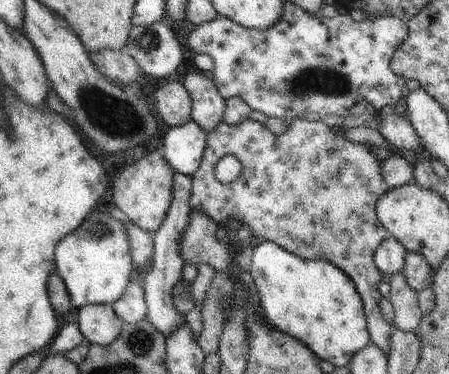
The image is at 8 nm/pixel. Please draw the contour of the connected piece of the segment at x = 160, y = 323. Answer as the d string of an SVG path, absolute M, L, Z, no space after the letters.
M175 172L173 176L173 201L162 226L155 232L154 258L150 270L143 285L145 290L145 303L148 307L146 319L148 319L166 338L178 326L186 324L173 303L173 290L181 280L184 261L180 256L179 244L183 232L189 223L191 204L191 190L193 178L182 173Z

